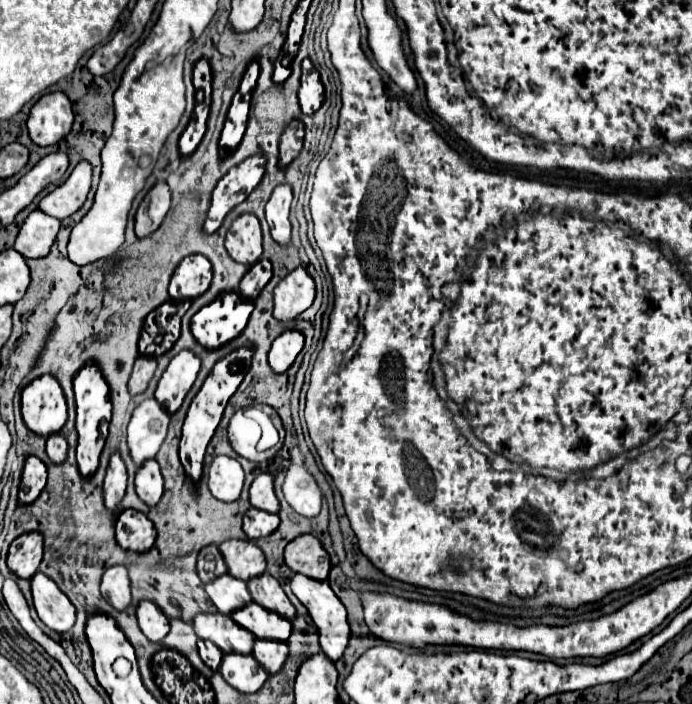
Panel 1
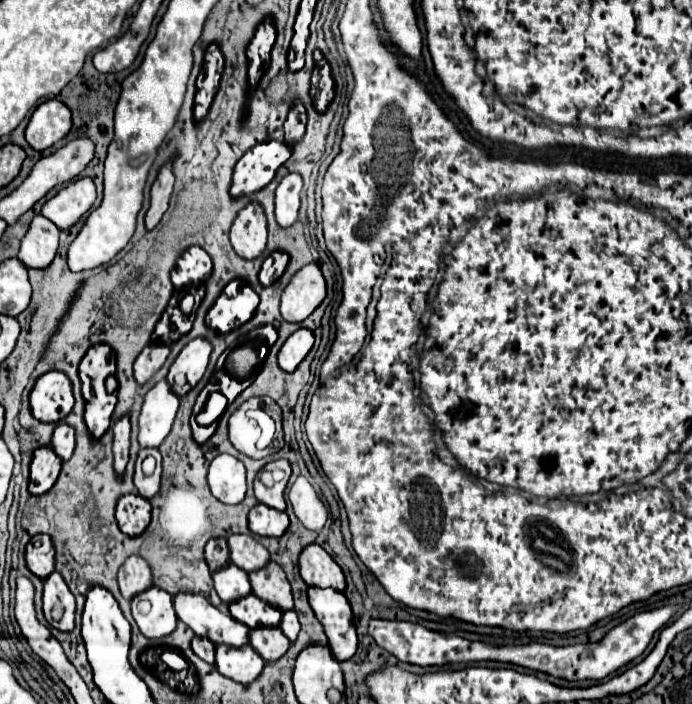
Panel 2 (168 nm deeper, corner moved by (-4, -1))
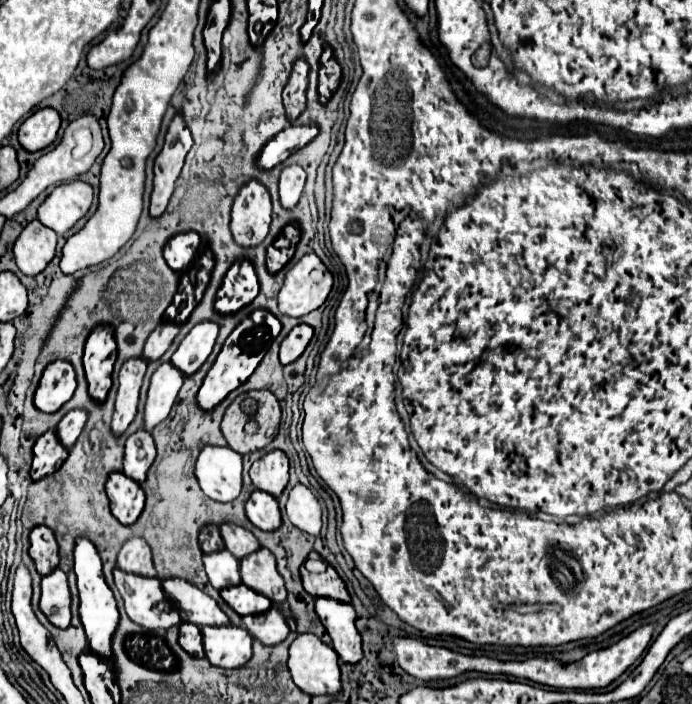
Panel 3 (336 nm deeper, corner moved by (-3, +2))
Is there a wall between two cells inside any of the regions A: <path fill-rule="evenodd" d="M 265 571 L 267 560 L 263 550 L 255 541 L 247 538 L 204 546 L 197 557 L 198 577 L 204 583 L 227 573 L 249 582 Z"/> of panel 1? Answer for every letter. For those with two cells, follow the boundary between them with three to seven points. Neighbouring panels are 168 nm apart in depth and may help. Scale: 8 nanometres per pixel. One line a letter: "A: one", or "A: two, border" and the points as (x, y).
A: two, border (219, 545), (218, 549), (223, 557), (227, 572)

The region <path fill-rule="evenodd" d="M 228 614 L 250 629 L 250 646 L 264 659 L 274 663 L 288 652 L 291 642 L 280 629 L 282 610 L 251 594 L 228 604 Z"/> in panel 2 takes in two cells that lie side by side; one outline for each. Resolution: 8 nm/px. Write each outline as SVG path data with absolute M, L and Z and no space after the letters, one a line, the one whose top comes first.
M251 594L228 604L228 614L236 621L247 625L249 629L258 627L278 627L282 621L282 610L265 603Z
M258 627L250 630L250 646L264 659L274 663L288 652L291 642L278 627Z

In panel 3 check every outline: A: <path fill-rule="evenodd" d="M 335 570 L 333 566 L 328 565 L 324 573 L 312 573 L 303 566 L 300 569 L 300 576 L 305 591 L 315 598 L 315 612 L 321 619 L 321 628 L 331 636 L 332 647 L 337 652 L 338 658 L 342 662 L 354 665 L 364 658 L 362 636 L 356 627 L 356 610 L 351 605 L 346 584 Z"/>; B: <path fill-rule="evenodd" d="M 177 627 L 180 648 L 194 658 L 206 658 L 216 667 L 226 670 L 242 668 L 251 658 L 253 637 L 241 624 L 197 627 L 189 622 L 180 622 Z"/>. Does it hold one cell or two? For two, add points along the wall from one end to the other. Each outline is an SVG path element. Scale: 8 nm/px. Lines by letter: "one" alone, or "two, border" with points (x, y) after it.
A: two, border (315, 599), (318, 596), (329, 596), (339, 602), (350, 603)
B: two, border (200, 627), (203, 653), (206, 657)

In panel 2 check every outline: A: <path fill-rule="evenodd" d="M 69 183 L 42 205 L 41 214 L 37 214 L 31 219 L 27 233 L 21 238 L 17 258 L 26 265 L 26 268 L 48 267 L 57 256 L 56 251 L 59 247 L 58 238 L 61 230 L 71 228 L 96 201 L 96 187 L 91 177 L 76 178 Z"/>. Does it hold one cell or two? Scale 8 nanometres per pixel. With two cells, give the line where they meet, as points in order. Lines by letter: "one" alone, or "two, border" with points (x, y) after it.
A: two, border (40, 214), (49, 218), (61, 229)

